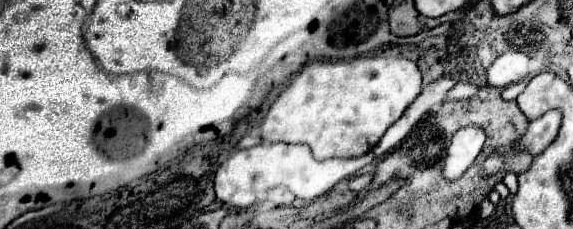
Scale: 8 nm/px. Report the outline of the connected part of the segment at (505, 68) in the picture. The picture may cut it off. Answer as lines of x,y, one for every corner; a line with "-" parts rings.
506,52
494,60
494,64
486,70
488,84
504,88
512,82
518,82
528,76
528,64
530,64
530,54
526,52

